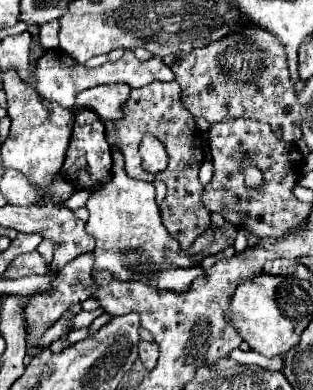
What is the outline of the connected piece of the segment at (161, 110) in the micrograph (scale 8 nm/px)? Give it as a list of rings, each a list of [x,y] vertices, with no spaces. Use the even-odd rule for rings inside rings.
[[[176,81],[170,83],[150,83],[140,89],[132,89],[130,99],[122,105],[122,119],[102,121],[106,127],[106,139],[110,145],[116,145],[126,161],[126,173],[134,179],[153,182],[154,179],[164,181],[167,187],[166,198],[160,205],[160,213],[164,227],[168,233],[180,243],[184,249],[190,245],[206,227],[214,227],[210,221],[210,211],[202,203],[204,185],[198,181],[198,169],[204,161],[204,145],[200,141],[200,131],[194,125],[194,117],[182,105],[180,85]],[[144,133],[152,133],[162,139],[168,151],[168,167],[158,175],[146,175],[138,161],[138,139]]]

